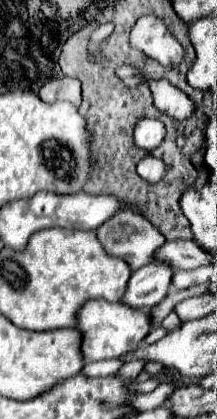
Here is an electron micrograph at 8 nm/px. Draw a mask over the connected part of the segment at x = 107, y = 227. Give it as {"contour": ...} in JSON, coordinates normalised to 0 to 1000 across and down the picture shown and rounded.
{"contour":[[[613,506],[530,511],[447,549],[447,568],[512,611],[585,621],[613,649],[705,625],[714,597],[760,582],[760,563],[677,520]]]}

